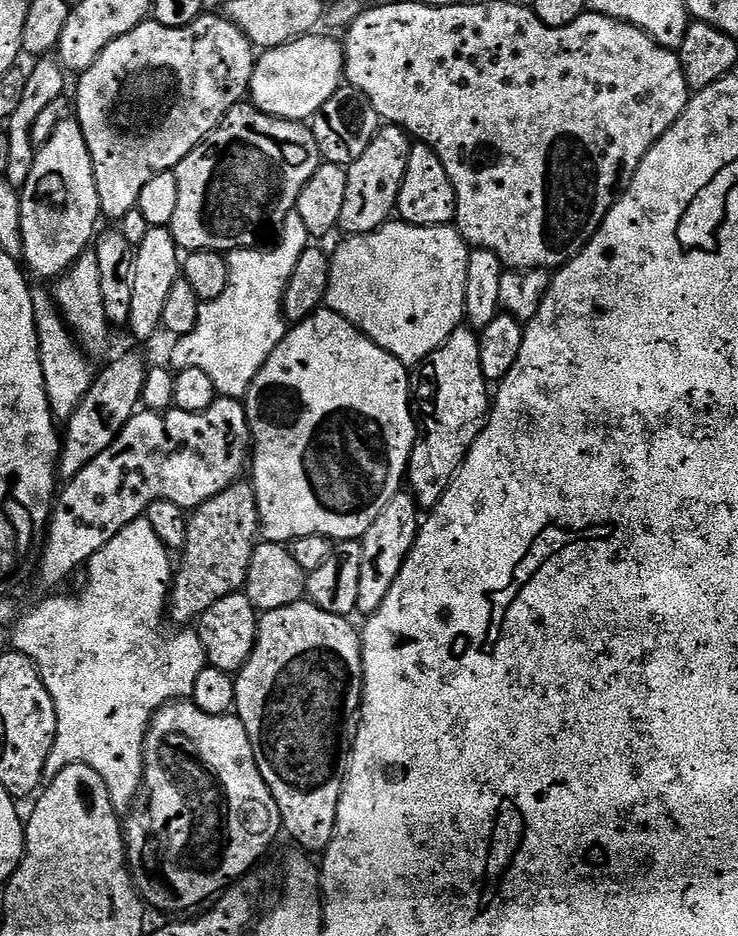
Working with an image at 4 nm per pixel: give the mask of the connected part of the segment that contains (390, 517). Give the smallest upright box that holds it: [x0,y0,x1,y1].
[356,490,422,614]

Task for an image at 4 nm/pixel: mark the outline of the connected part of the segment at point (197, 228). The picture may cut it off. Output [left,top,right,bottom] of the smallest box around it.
[170,102,322,254]

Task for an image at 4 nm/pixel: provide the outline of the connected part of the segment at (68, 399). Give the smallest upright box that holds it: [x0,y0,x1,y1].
[32,287,94,422]

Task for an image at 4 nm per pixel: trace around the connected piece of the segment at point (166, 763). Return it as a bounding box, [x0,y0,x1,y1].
[122,700,282,912]

